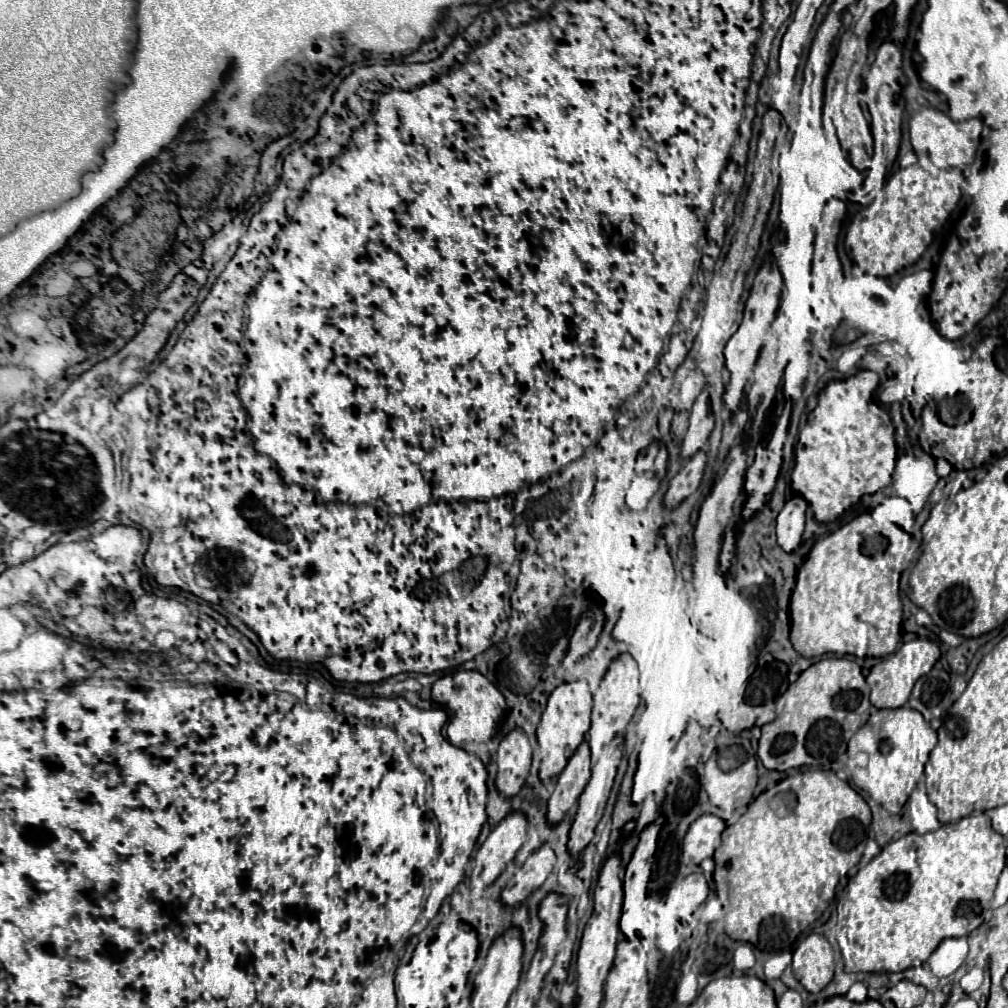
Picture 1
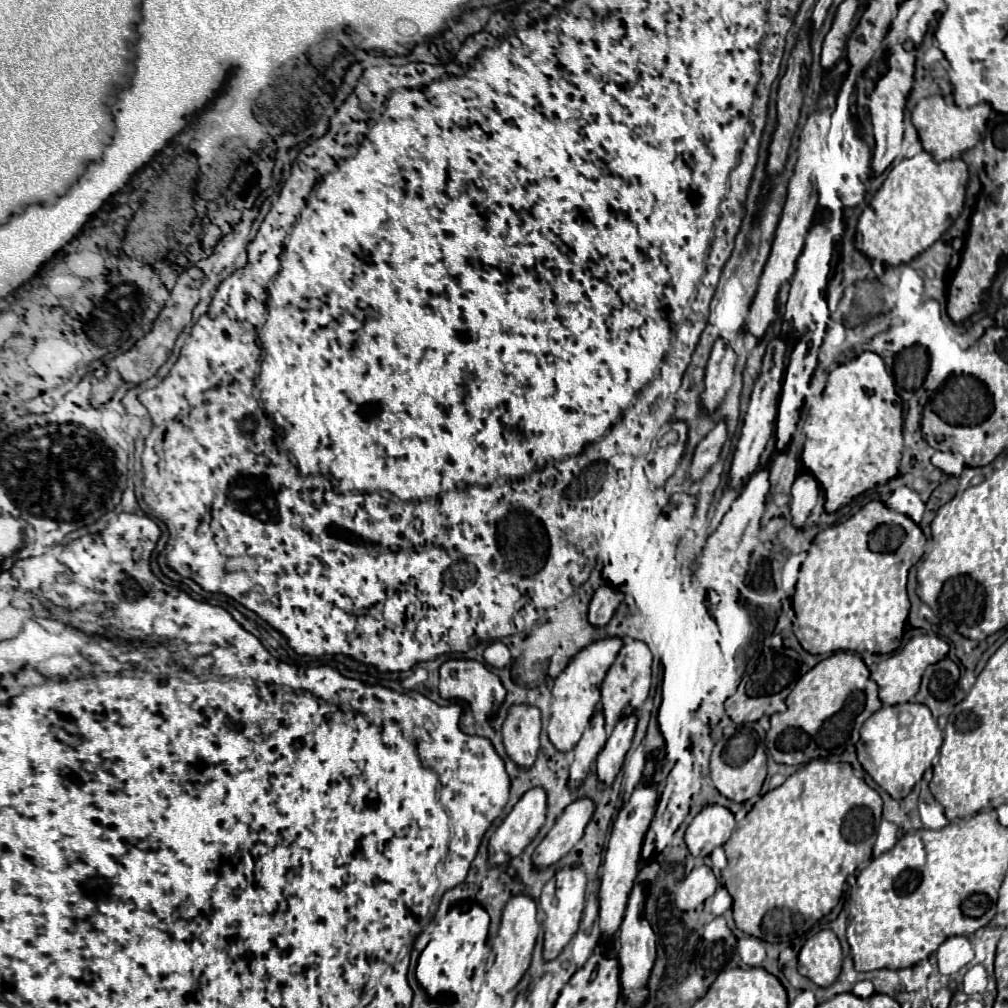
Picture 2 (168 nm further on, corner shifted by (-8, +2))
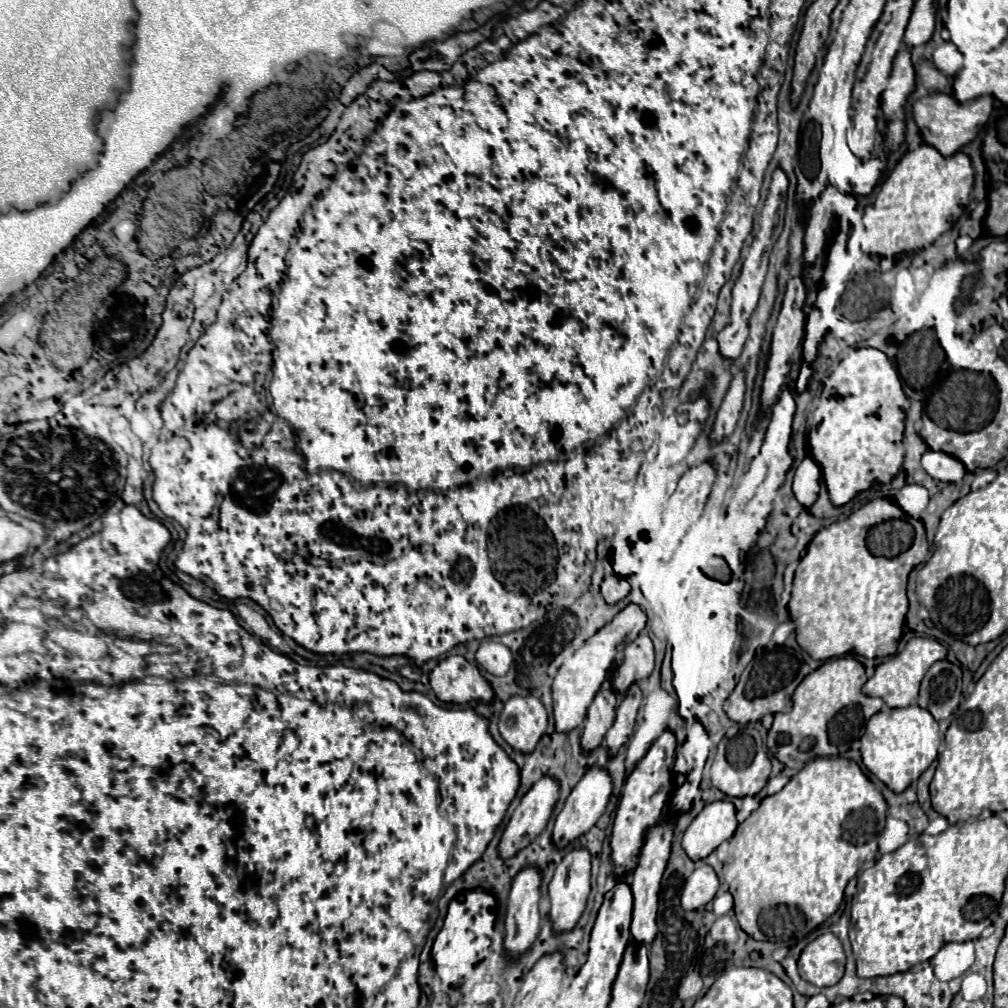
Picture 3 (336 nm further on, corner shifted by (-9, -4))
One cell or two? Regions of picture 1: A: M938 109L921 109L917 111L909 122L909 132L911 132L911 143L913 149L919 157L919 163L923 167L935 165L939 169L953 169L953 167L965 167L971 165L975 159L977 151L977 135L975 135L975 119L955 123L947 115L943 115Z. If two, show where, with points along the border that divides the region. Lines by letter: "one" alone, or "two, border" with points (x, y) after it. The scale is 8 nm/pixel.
A: one

